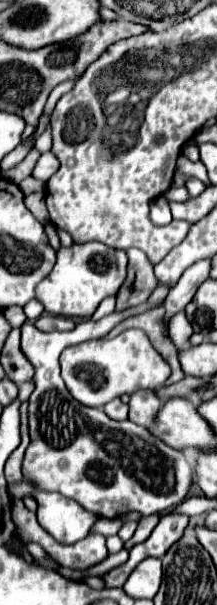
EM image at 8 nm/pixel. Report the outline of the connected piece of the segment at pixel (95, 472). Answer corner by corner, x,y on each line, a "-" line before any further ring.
142,303
126,311
114,311
98,323
88,319
66,333
42,333
32,325
32,321
26,321
20,327
22,351
36,369
36,389
30,395
28,409
30,445
26,449
22,473
28,479
34,479
38,487
74,499
86,511
106,519
116,519
132,511
146,517
174,509
188,495
192,469
182,451
160,443
160,439
156,439
156,435
152,435
146,427
140,427
130,419
114,421
102,409
76,403
76,399
68,395
60,377
58,357
66,347
88,339
100,339
124,319
150,311
152,307
158,305

